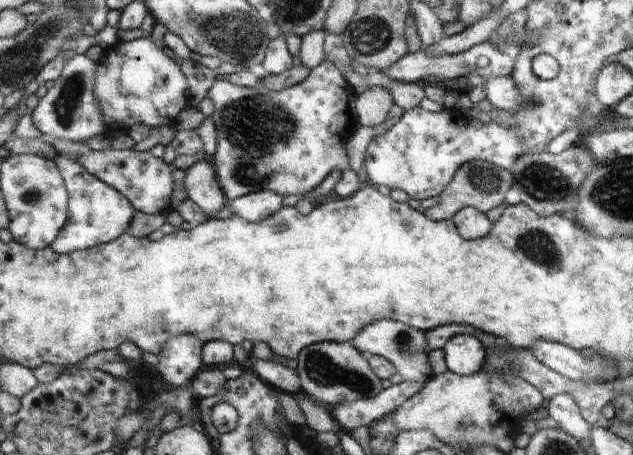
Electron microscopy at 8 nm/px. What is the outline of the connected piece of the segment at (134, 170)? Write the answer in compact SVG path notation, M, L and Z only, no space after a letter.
M44 133L39 139L50 142L60 155L64 154L69 159L80 163L80 166L83 166L84 170L91 175L103 180L108 186L114 187L114 190L120 191L120 194L126 196L137 211L155 215L171 210L170 198L172 198L172 190L174 190L172 168L162 159L154 157L150 151L137 152L134 149L116 148L95 151L82 141L60 140L60 138L54 138Z

